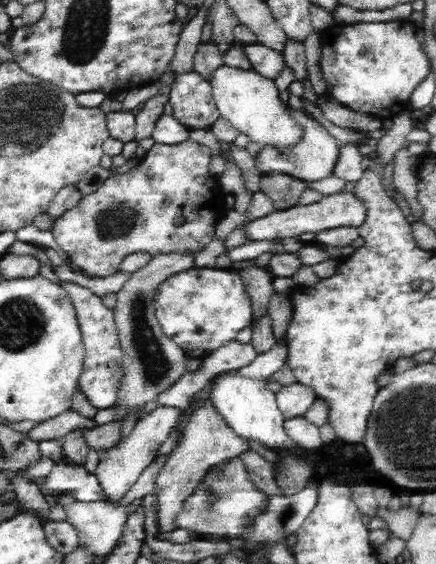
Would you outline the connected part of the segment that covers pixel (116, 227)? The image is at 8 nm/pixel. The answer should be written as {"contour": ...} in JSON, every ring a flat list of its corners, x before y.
{"contour":[[190,139,181,142,181,144,167,145,155,143,146,154,139,160,138,165,129,172,110,175,104,184,94,194,83,196,81,201,75,208,67,210,63,213,63,216,55,219,55,224,52,226,51,231,55,237,56,243,59,245,59,251,63,255,67,262,67,265,73,272,77,274,85,274,85,276,105,278,105,276,111,276,119,272,120,264,122,260,135,252,148,252,151,256,157,256,159,253,169,252,187,252,194,253,201,252,213,238,215,238,215,226,219,224,219,221,223,218,223,215,228,211,225,206,225,196,220,188,220,182,218,177,211,174,210,171,210,156,213,155,213,151,205,145,201,145]]}

